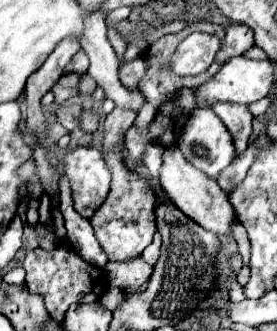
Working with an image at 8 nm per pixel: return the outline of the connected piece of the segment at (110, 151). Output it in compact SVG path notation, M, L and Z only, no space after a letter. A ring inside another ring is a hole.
M116 107L104 121L104 129L106 129L104 159L106 159L108 169L112 173L112 187L110 187L110 193L108 193L106 201L102 203L102 207L90 219L94 233L96 233L96 239L102 245L102 249L106 251L108 259L110 261L124 261L124 263L140 257L142 251L152 243L152 237L156 233L156 225L154 225L156 193L148 185L146 179L142 179L140 175L136 175L124 167L122 153L120 153L122 137L130 129L134 119L136 119L136 113L132 113L130 109Z

